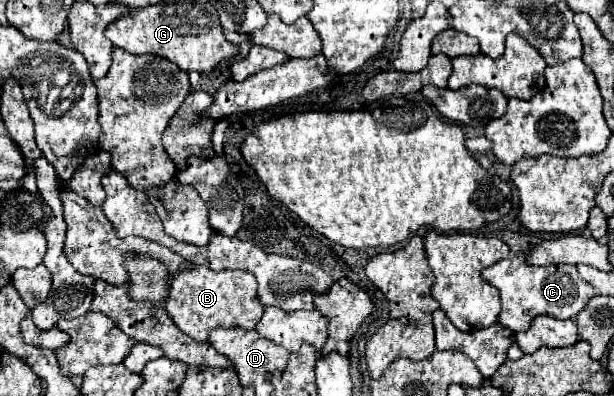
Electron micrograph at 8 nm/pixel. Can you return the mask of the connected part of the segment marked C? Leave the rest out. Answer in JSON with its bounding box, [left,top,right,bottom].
[483,254,595,332]

